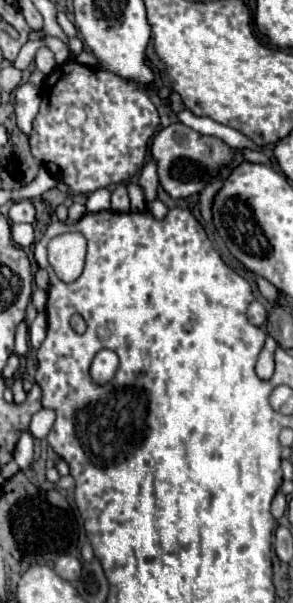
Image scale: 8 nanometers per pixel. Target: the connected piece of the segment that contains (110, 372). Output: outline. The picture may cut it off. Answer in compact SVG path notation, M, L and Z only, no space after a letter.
M100 350L90 366L90 376L94 384L106 384L114 378L118 368L118 356L112 350Z

